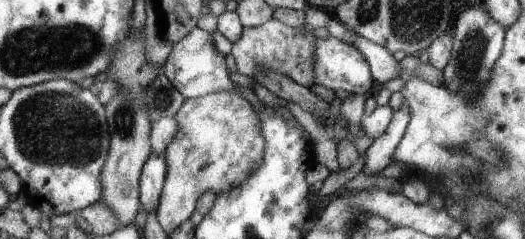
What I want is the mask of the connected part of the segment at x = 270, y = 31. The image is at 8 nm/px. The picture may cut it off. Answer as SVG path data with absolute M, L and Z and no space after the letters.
M271 19L255 28L246 27L241 38L233 43L231 54L235 58L241 75L253 77L258 72L271 69L290 77L297 84L311 88L313 85L318 84L314 72L316 43L318 43L318 38L309 32L309 28L296 29L284 25L278 20Z

